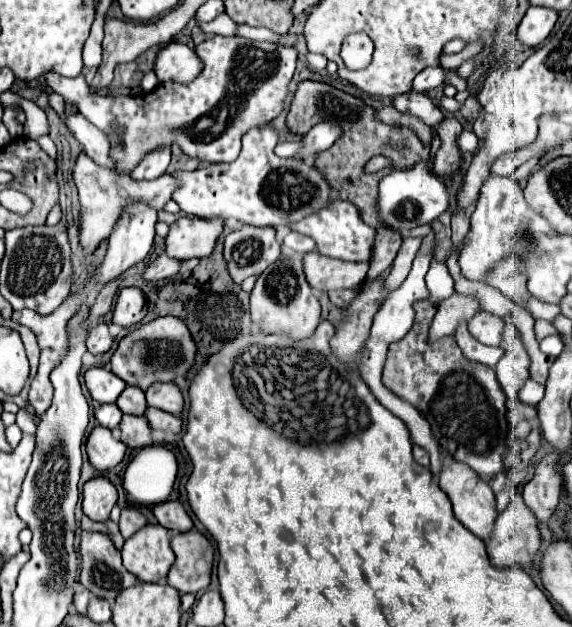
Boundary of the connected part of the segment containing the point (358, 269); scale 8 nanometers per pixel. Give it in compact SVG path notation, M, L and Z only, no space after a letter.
M317 251L305 253L303 269L313 289L353 289L367 277L367 263L351 263L333 257L325 257Z

